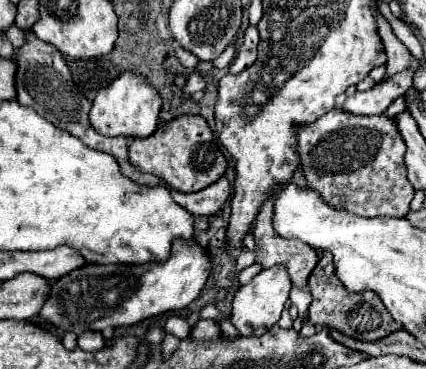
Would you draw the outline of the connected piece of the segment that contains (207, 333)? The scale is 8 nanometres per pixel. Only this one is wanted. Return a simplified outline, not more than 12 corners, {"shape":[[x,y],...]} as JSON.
{"shape":[[202,319],[192,327],[190,337],[216,337],[220,327]]}

